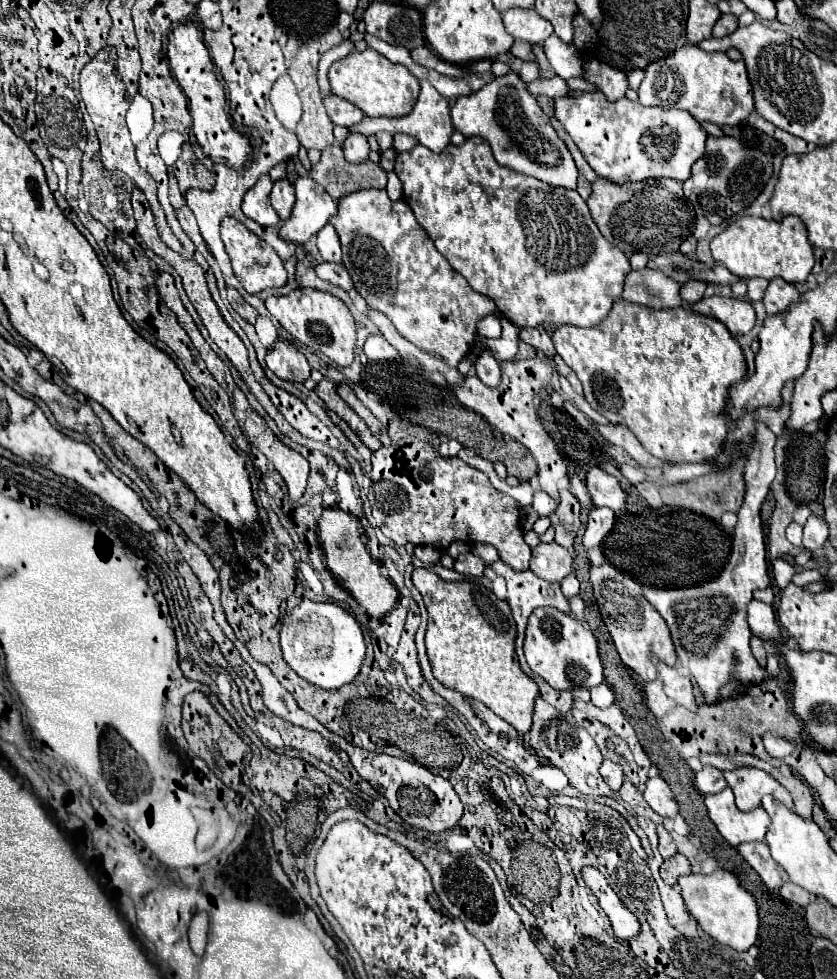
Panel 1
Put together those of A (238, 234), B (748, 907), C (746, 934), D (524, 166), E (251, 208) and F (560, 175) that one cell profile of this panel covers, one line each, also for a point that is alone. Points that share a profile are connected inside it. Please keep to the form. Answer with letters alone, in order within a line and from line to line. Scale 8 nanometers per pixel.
A
B C
D F
E

